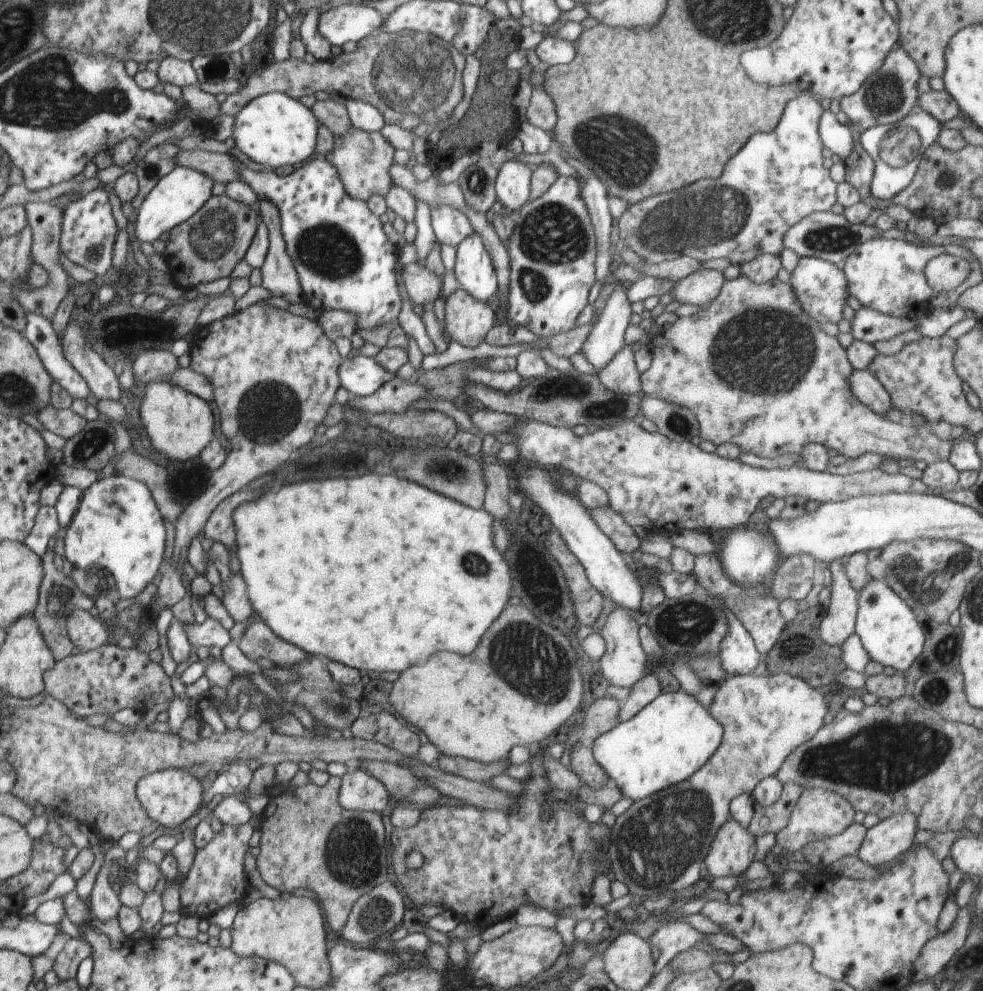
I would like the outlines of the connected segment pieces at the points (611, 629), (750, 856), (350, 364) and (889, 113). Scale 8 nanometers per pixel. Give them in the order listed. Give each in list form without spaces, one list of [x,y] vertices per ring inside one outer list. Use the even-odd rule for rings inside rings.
[[[616,607],[607,617],[600,634],[606,643],[606,652],[600,659],[600,680],[616,686],[631,687],[644,677],[647,654],[644,653],[638,635],[639,625],[630,615],[630,608]]]
[[[734,819],[716,833],[704,864],[712,878],[739,876],[754,862],[757,839]]]
[[[356,352],[352,360],[344,358],[338,369],[341,386],[351,396],[367,397],[374,394],[383,384],[395,378],[396,374],[386,370],[375,361]]]
[[[901,46],[896,50],[892,49],[883,60],[883,65],[868,75],[855,93],[843,96],[840,100],[844,116],[848,116],[846,124],[857,136],[876,125],[889,125],[902,120],[917,104],[917,86],[921,76],[916,63]]]

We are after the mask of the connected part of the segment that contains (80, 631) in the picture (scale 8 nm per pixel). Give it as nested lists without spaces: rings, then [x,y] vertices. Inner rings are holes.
[[[78,609],[67,618],[67,635],[74,646],[82,651],[92,651],[108,642],[110,632],[99,617]]]

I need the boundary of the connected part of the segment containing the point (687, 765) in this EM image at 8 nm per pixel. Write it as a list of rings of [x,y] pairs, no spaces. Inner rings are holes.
[[[682,690],[660,693],[630,720],[618,723],[593,744],[597,764],[624,797],[637,801],[688,780],[716,752],[723,726],[695,695]]]

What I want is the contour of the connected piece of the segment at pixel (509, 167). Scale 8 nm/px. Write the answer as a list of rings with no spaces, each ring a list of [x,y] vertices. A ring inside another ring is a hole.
[[[512,159],[499,165],[495,182],[497,200],[509,216],[516,218],[519,210],[530,200],[532,171],[521,161]]]

